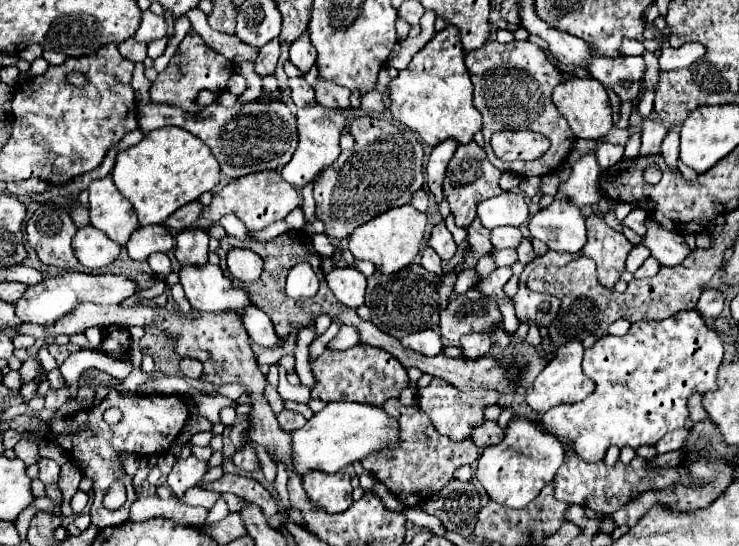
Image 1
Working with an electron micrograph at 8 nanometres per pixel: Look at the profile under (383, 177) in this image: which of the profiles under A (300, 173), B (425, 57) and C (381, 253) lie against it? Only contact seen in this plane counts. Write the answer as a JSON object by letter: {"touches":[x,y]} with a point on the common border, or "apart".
{"A":{"touches":[327,166]},"B":{"touches":[413,131]},"C":{"touches":[378,215]}}

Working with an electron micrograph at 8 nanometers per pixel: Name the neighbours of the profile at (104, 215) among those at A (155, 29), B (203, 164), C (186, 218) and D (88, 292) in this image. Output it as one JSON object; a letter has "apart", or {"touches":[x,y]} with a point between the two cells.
{"A":"apart","B":{"touches":[125,199]},"C":"apart","D":"apart"}

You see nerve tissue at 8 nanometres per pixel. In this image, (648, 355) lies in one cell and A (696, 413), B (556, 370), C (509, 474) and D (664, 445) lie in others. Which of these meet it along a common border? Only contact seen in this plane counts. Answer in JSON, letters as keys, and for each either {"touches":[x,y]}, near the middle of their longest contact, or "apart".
{"A":{"touches":[688,405]},"B":{"touches":[587,377]},"C":{"touches":[553,435]},"D":{"touches":[669,432]}}

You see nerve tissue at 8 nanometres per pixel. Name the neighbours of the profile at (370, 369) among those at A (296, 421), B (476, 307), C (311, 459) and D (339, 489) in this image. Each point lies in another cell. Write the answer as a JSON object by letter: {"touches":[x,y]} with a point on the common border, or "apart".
{"A":"apart","B":"apart","C":{"touches":[355,401]},"D":"apart"}

